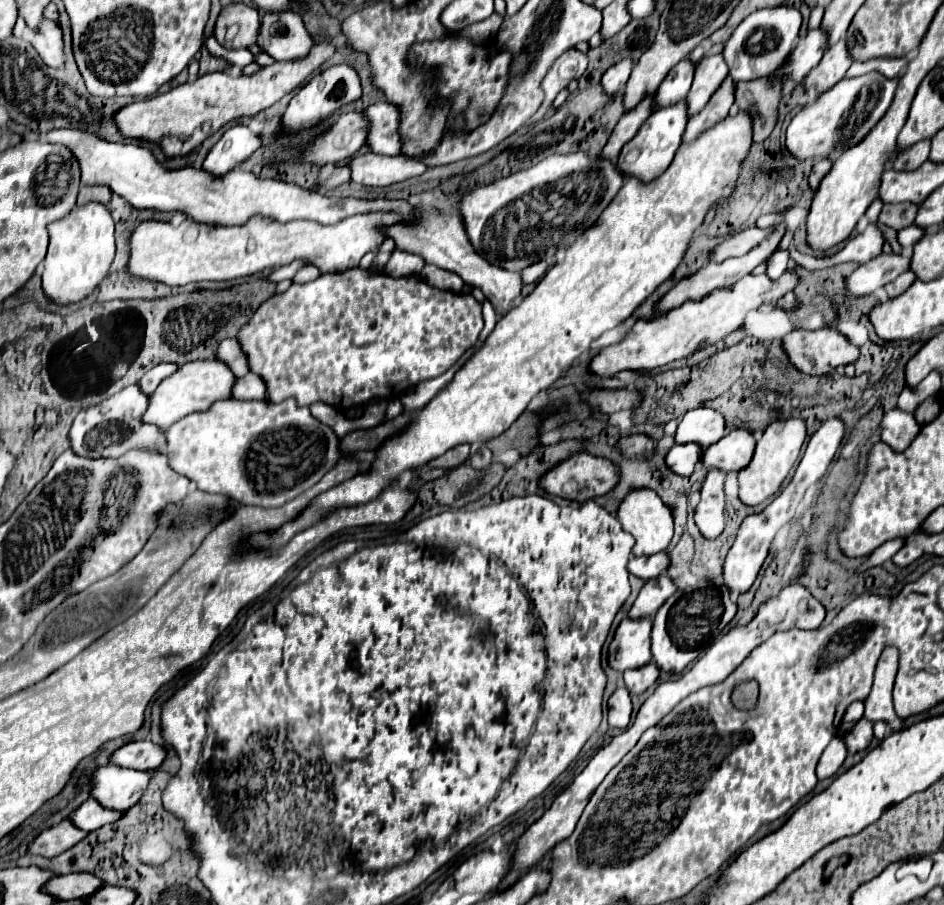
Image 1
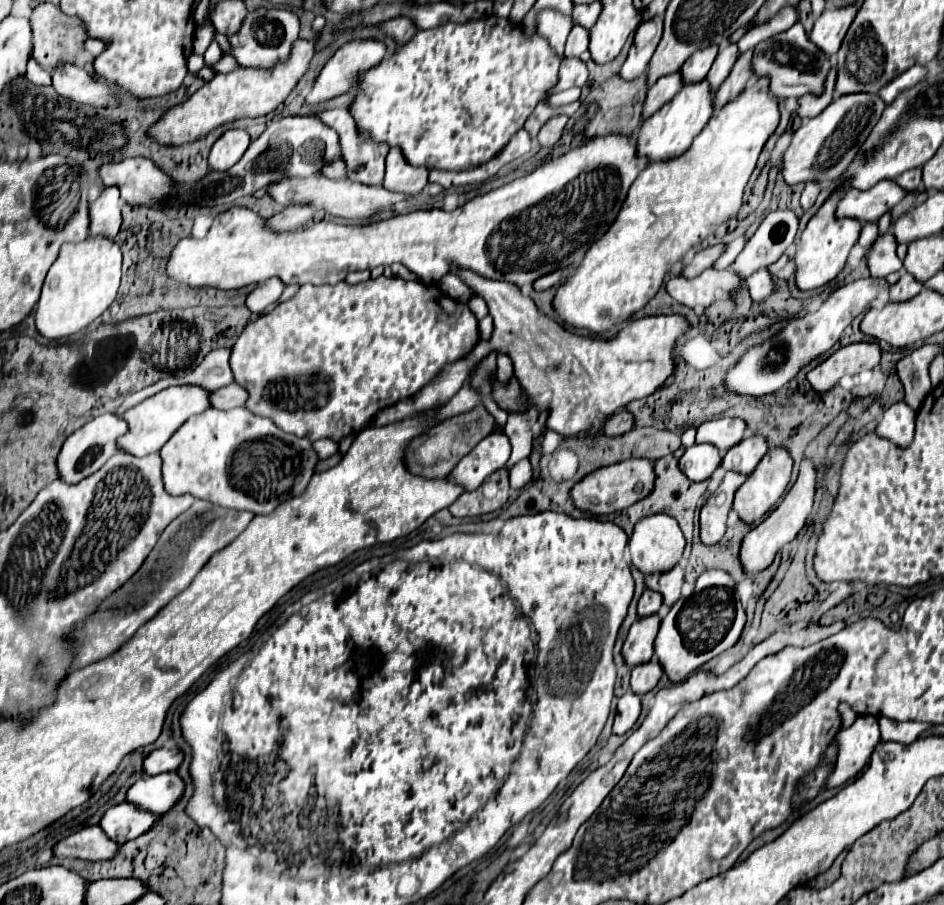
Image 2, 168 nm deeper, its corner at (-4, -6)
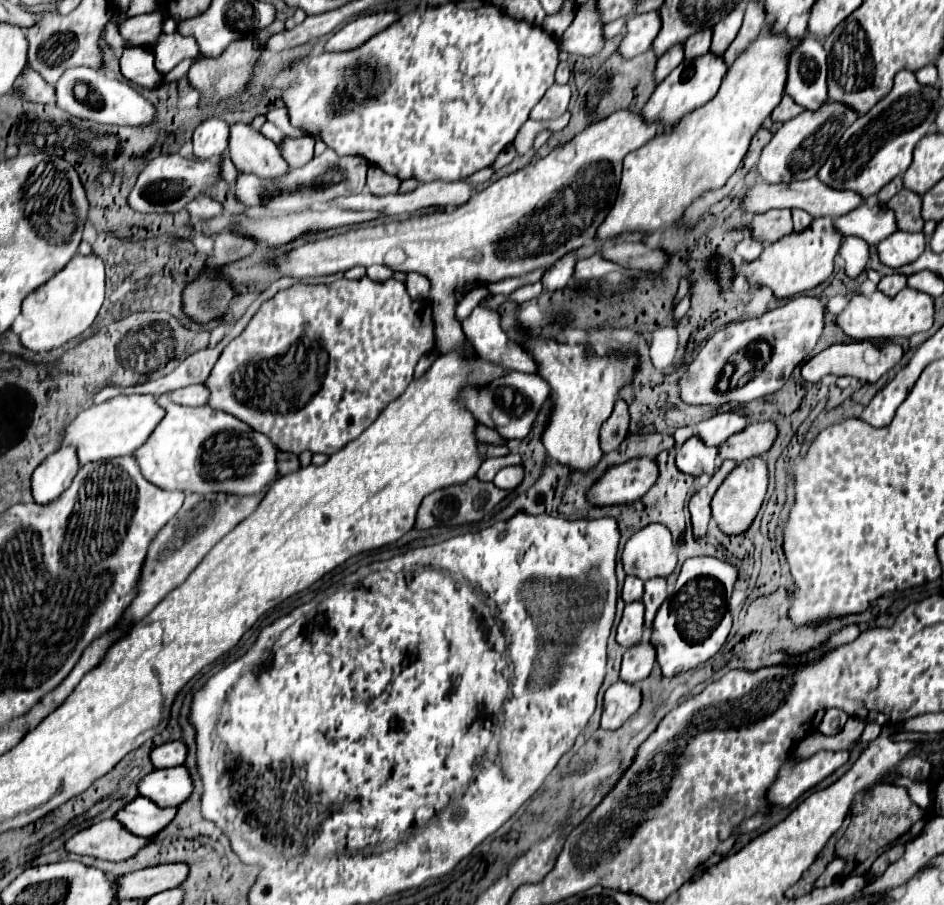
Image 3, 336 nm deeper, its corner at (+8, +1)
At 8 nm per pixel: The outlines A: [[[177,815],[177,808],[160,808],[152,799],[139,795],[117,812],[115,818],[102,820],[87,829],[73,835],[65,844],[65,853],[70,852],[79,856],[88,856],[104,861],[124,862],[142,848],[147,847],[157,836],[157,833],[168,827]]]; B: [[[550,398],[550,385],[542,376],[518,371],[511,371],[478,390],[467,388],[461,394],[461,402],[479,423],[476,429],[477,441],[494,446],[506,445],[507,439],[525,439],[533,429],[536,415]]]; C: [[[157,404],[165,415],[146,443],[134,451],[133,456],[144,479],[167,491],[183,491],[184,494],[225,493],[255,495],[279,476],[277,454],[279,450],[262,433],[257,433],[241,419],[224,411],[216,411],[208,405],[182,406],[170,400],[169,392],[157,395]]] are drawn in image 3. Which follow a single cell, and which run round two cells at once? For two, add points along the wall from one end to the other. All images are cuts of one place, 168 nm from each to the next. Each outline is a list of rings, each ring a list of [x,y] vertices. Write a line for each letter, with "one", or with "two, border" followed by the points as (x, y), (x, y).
A: two, border (115, 817), (133, 834), (152, 838)
B: two, border (479, 424), (483, 423), (493, 428), (505, 440)
C: one

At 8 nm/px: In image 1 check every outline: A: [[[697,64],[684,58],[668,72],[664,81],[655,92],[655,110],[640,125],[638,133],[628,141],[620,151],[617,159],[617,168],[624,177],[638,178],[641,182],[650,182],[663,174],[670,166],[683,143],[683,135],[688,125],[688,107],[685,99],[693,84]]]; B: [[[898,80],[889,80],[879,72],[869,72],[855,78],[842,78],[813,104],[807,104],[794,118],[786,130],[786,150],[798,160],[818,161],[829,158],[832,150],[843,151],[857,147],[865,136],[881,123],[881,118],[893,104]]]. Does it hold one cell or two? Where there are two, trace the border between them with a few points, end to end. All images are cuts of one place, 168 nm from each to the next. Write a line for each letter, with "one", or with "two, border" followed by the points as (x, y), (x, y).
A: two, border (684, 100), (681, 99), (655, 109)
B: one

